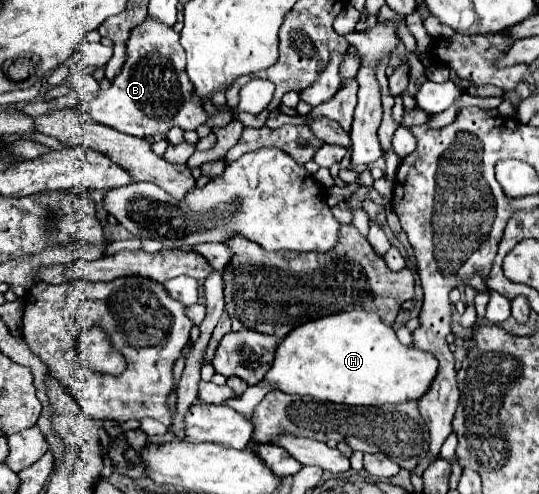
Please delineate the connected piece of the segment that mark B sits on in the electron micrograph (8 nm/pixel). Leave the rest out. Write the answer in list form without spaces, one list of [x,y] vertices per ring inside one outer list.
[[[146,17],[138,27],[134,27],[134,31],[130,33],[128,45],[126,45],[126,63],[122,65],[120,73],[114,77],[112,85],[108,89],[100,89],[96,93],[88,93],[82,97],[78,109],[88,113],[96,123],[100,125],[108,125],[116,131],[134,135],[134,137],[152,137],[156,133],[168,133],[172,127],[180,127],[182,131],[194,131],[200,125],[206,123],[206,113],[202,109],[200,99],[196,99],[192,95],[192,83],[184,73],[184,49],[180,47],[180,35],[160,23],[158,19]]]

